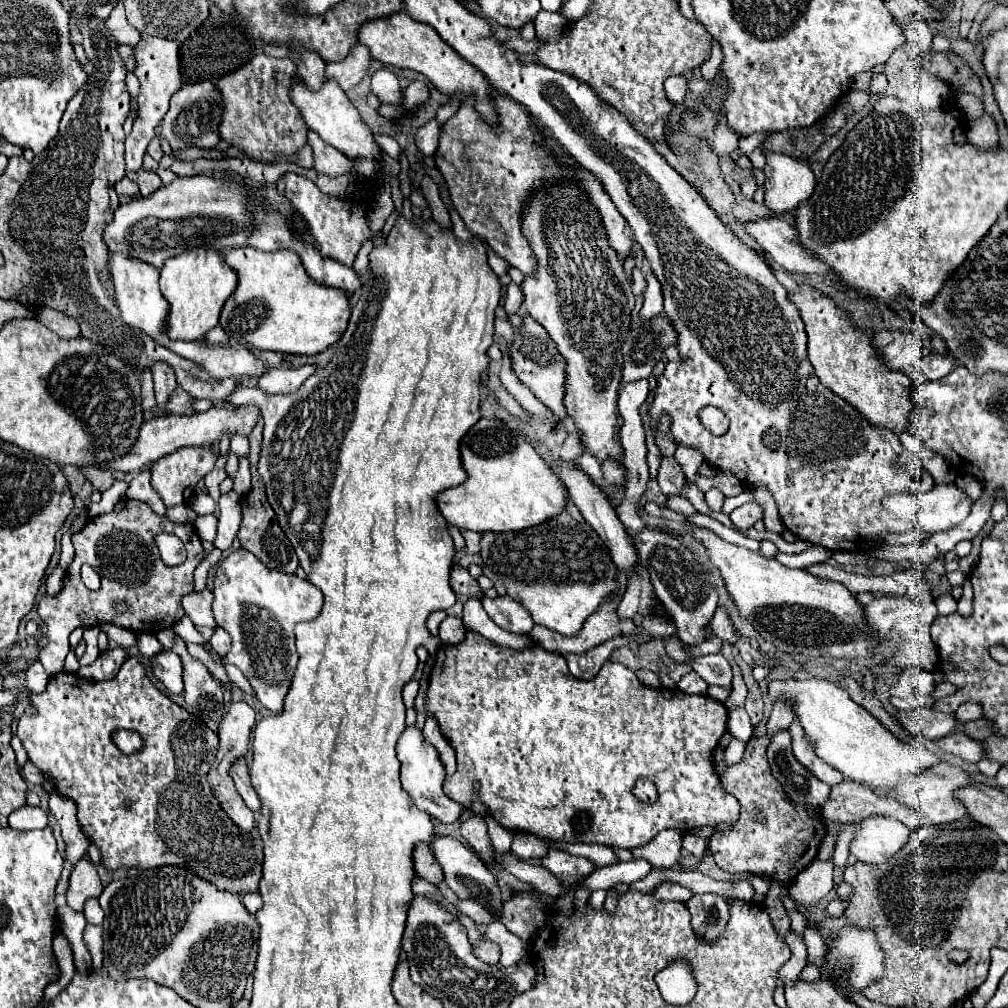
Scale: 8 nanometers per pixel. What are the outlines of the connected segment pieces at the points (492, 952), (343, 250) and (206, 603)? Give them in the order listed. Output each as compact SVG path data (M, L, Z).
M482 939L480 943L476 943L474 953L476 953L476 957L480 957L480 961L484 961L488 965L500 963L500 947L488 939Z
M284 173L282 177L285 181L285 194L292 199L298 213L302 217L306 217L310 233L312 233L312 237L318 245L320 255L328 257L328 259L334 259L334 261L338 261L346 267L352 267L358 249L370 237L370 231L368 231L366 221L364 221L366 209L360 205L360 211L350 211L346 201L320 193L318 187L306 177L298 177L294 173Z
M204 589L202 593L190 593L182 597L184 613L190 617L190 621L196 627L210 627L210 629L216 627L210 605L212 605L212 593L208 589Z

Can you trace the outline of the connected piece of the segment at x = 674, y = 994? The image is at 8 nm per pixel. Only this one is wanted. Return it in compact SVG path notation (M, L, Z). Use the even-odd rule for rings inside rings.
M676 959L656 975L656 985L662 997L672 1005L686 1005L696 995L696 979L692 965Z

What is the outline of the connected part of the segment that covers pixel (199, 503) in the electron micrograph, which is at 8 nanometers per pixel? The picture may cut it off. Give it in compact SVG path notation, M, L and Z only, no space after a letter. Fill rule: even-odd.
M198 493L198 495L194 495L194 501L190 501L190 507L196 515L208 515L208 513L214 513L216 503L210 499L210 495Z

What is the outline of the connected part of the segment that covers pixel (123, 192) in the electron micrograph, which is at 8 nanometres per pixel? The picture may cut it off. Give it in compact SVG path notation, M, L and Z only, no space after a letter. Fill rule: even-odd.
M120 179L116 185L114 185L114 189L116 189L116 193L120 195L120 197L132 197L132 195L136 195L138 193L138 185L134 183L134 181L130 181L130 179Z

